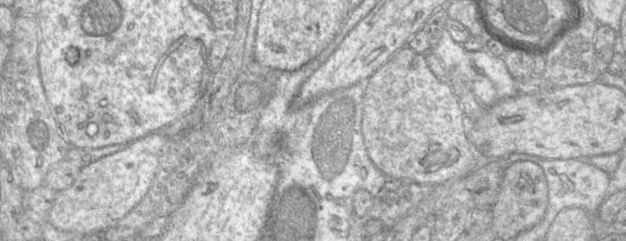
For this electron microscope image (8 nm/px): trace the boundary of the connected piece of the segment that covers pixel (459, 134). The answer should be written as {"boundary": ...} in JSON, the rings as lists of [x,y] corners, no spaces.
{"boundary":[[[408,46],[393,54],[364,83],[364,145],[388,179],[439,184],[474,171],[478,153],[466,137],[466,121],[451,85],[430,70],[424,54]]]}

